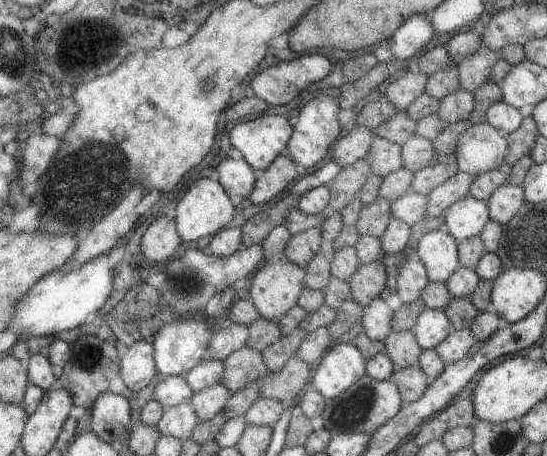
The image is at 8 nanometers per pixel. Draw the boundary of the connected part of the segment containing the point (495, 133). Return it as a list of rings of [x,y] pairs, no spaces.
[[[484,122],[470,125],[457,136],[453,155],[457,170],[475,177],[502,163],[506,151],[505,135]]]

